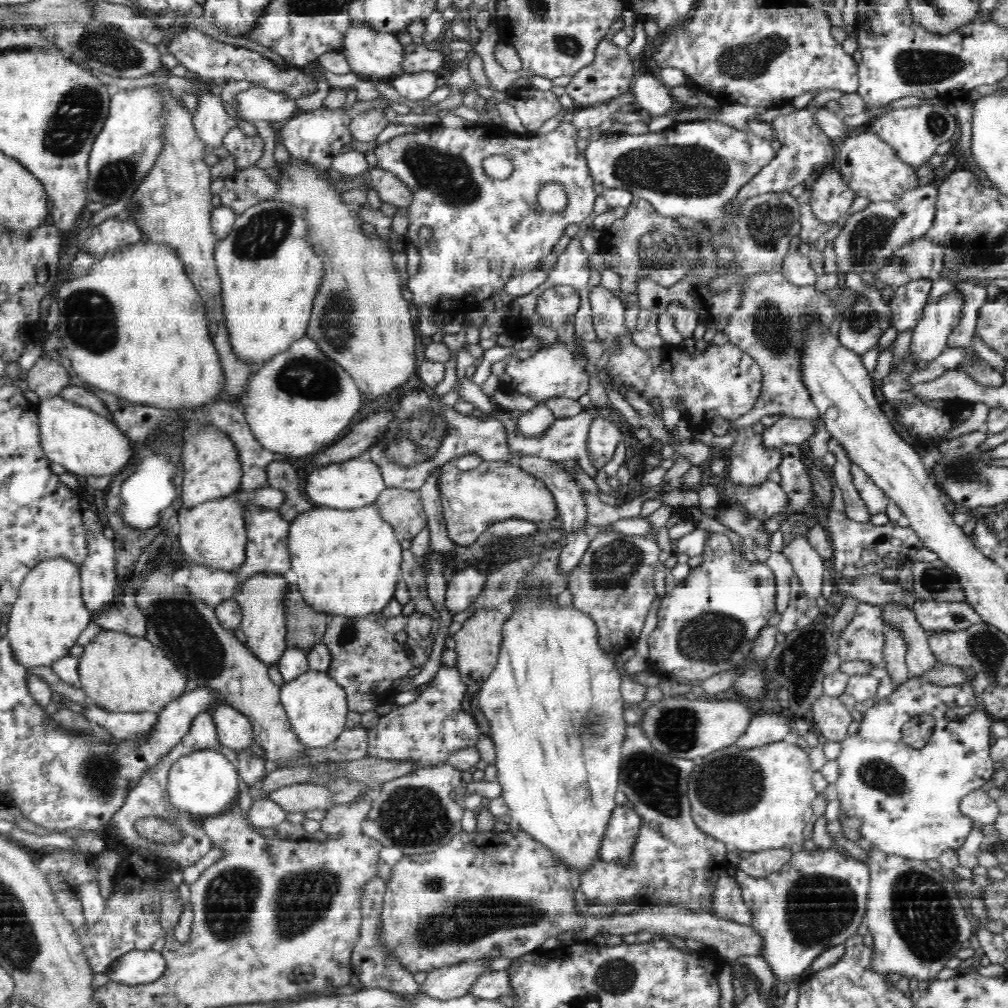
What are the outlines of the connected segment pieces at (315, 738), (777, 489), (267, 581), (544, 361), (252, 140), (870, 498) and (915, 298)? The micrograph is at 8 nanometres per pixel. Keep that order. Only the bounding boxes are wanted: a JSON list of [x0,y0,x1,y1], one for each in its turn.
[[280,669,349,747],[724,481,790,522],[234,575,287,666],[498,342,589,405],[220,126,264,169],[849,463,889,515],[890,280,930,334]]

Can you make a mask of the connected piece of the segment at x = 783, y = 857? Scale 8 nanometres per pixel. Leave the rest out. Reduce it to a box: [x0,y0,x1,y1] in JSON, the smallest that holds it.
[736,849,790,877]

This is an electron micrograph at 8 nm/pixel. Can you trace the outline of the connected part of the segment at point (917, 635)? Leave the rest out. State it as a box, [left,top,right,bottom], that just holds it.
[878,600,937,675]

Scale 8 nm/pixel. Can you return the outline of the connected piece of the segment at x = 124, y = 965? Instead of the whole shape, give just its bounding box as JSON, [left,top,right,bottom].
[106,948,167,984]

